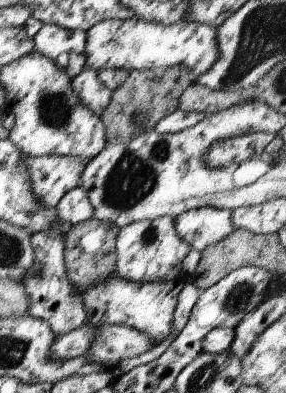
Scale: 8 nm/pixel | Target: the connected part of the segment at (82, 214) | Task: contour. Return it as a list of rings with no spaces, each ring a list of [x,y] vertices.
[[[78,184],[71,188],[54,207],[56,218],[62,224],[76,224],[93,216],[93,208],[85,190]]]

